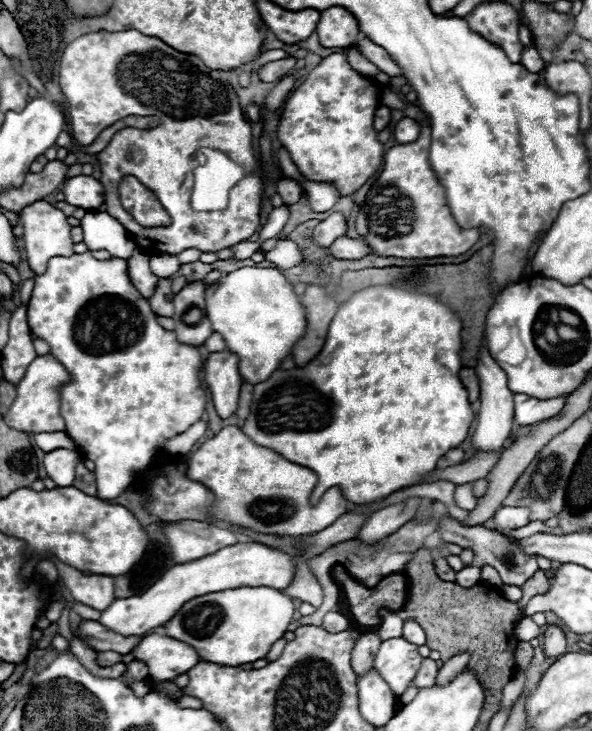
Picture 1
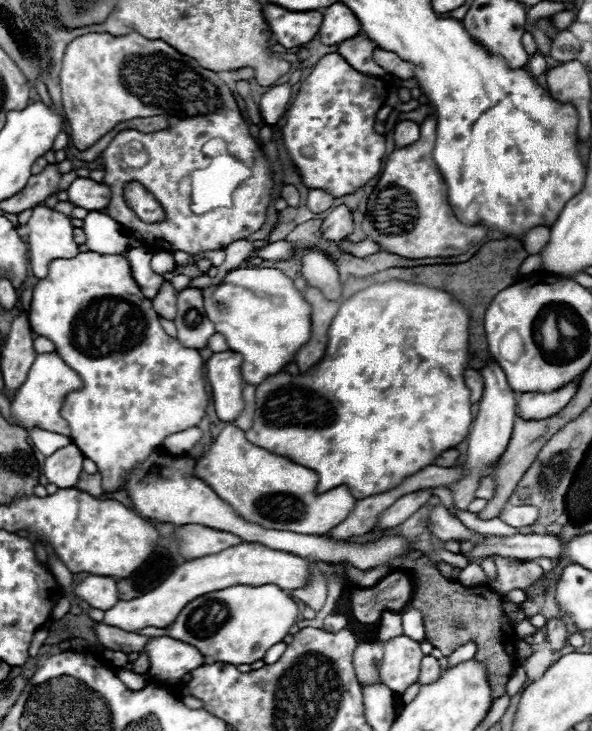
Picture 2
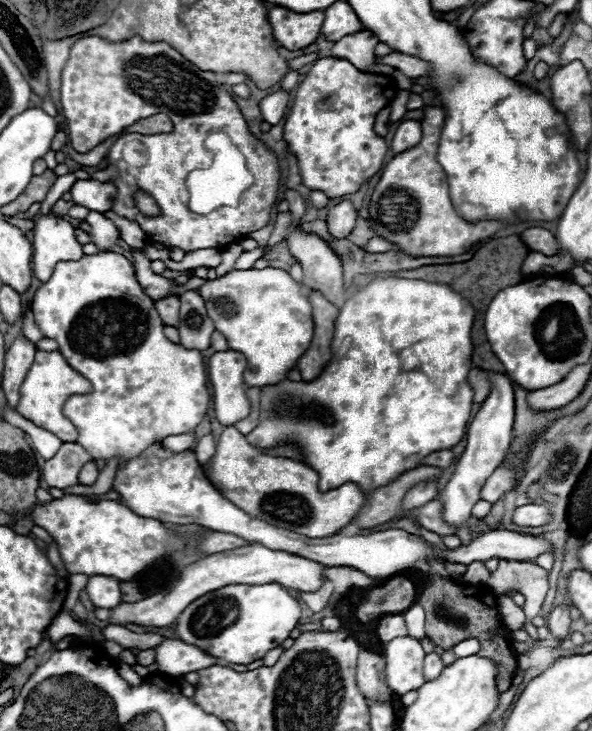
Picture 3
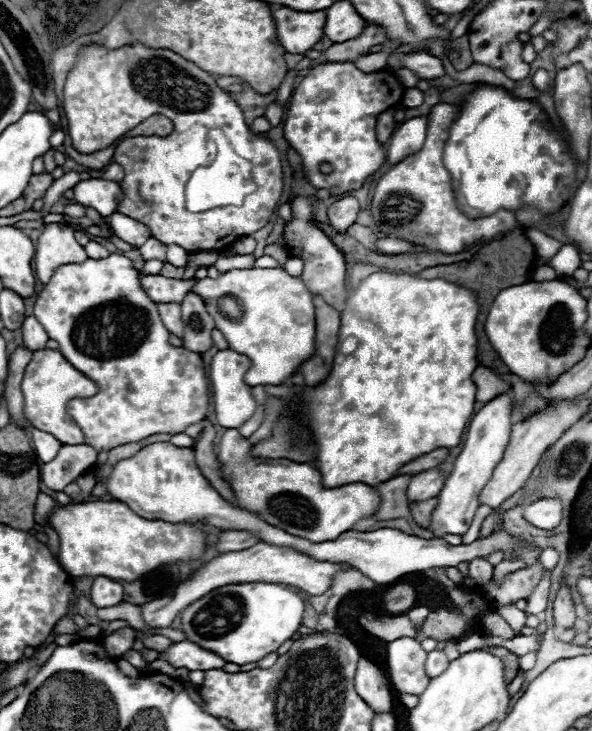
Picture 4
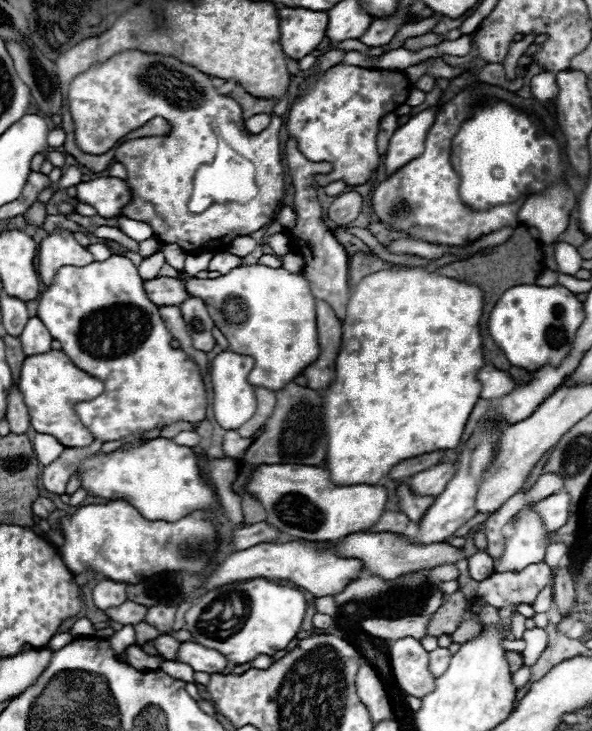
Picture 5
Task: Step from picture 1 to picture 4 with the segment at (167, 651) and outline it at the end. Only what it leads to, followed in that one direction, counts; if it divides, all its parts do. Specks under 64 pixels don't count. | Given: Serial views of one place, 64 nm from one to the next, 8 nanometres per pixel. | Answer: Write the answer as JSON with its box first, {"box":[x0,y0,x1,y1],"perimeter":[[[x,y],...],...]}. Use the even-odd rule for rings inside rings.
{"box":[162,642,226,670],"perimeter":[[[176,642],[170,646],[168,652],[162,654],[166,662],[170,662],[176,668],[188,668],[188,670],[216,670],[224,668],[226,660],[218,658],[218,654],[210,654],[210,650],[202,650],[202,646],[194,646],[194,642]]]}

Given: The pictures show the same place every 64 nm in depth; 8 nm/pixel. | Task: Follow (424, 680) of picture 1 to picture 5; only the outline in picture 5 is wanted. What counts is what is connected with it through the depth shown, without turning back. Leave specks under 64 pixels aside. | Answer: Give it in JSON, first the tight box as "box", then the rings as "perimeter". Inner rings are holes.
{"box":[430,648,450,676],"perimeter":[[[436,648],[430,652],[430,672],[434,676],[442,676],[450,664],[450,650],[448,648]]]}

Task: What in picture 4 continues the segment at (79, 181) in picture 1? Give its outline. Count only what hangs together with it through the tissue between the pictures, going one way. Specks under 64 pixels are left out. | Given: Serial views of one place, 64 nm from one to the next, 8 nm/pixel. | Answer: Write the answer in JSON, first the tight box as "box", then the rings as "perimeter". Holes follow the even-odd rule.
{"box":[74,180,122,216],"perimeter":[[[80,180],[74,186],[74,200],[82,206],[94,208],[102,216],[110,216],[116,212],[118,202],[122,200],[122,188],[114,180]]]}

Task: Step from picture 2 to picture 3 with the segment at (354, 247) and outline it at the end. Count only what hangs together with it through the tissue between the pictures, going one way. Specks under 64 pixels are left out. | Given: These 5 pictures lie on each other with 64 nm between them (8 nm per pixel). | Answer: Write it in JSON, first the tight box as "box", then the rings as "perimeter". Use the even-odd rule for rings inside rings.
{"box":[364,236,396,252],"perimeter":[[[374,236],[370,242],[368,242],[368,246],[364,248],[366,252],[390,252],[390,250],[396,250],[396,246],[392,244],[392,242],[386,242],[384,238],[378,238],[378,236]]]}

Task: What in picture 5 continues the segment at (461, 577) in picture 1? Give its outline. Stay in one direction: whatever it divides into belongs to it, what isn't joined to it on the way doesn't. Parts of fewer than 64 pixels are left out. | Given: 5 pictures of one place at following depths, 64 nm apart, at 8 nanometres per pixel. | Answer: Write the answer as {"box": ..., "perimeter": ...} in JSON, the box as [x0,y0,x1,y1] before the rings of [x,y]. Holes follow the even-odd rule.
{"box":[468,552,494,582],"perimeter":[[[476,552],[472,558],[468,558],[468,574],[472,580],[482,582],[494,574],[494,560],[486,552]]]}

